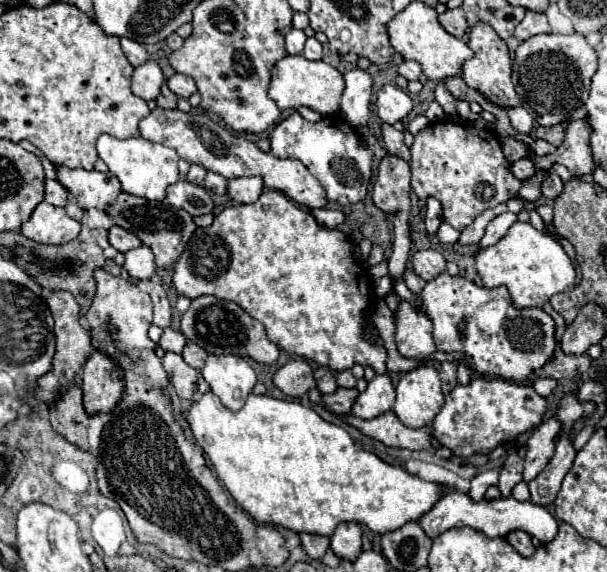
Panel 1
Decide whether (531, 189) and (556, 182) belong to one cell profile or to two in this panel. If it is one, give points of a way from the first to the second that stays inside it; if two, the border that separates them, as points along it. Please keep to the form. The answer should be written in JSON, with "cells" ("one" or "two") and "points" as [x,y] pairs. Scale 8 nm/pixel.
{"cells":"two","points":[[542,196],[540,185],[544,182],[545,172]]}

